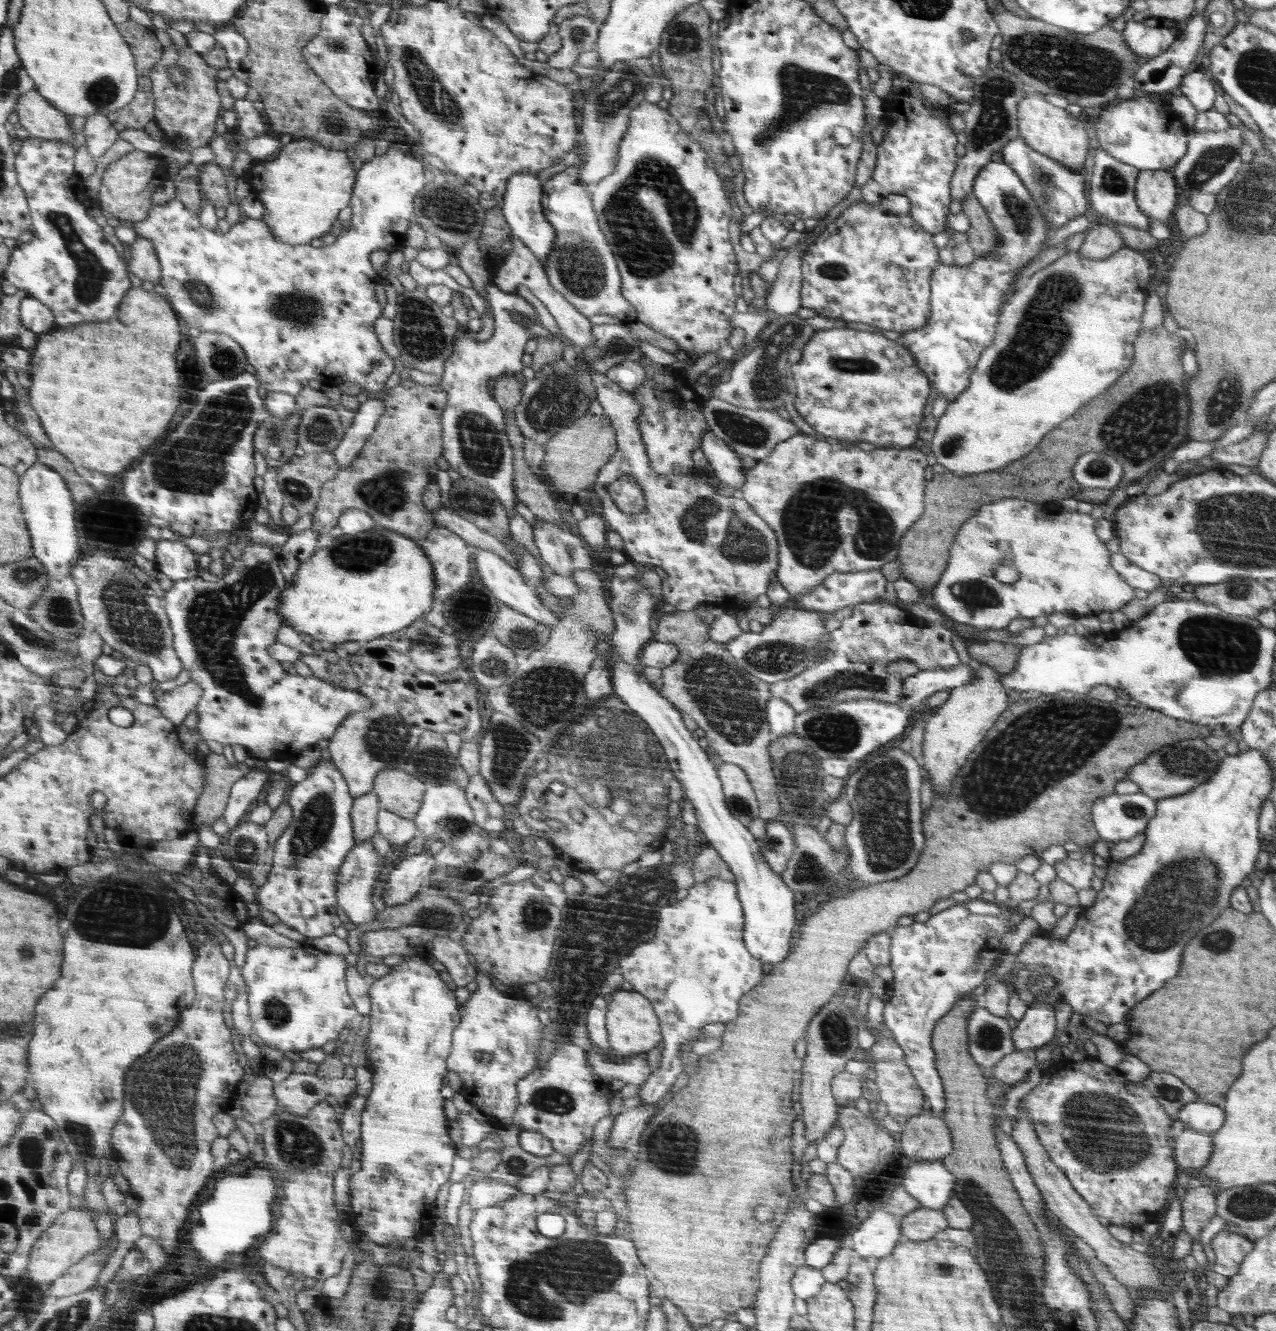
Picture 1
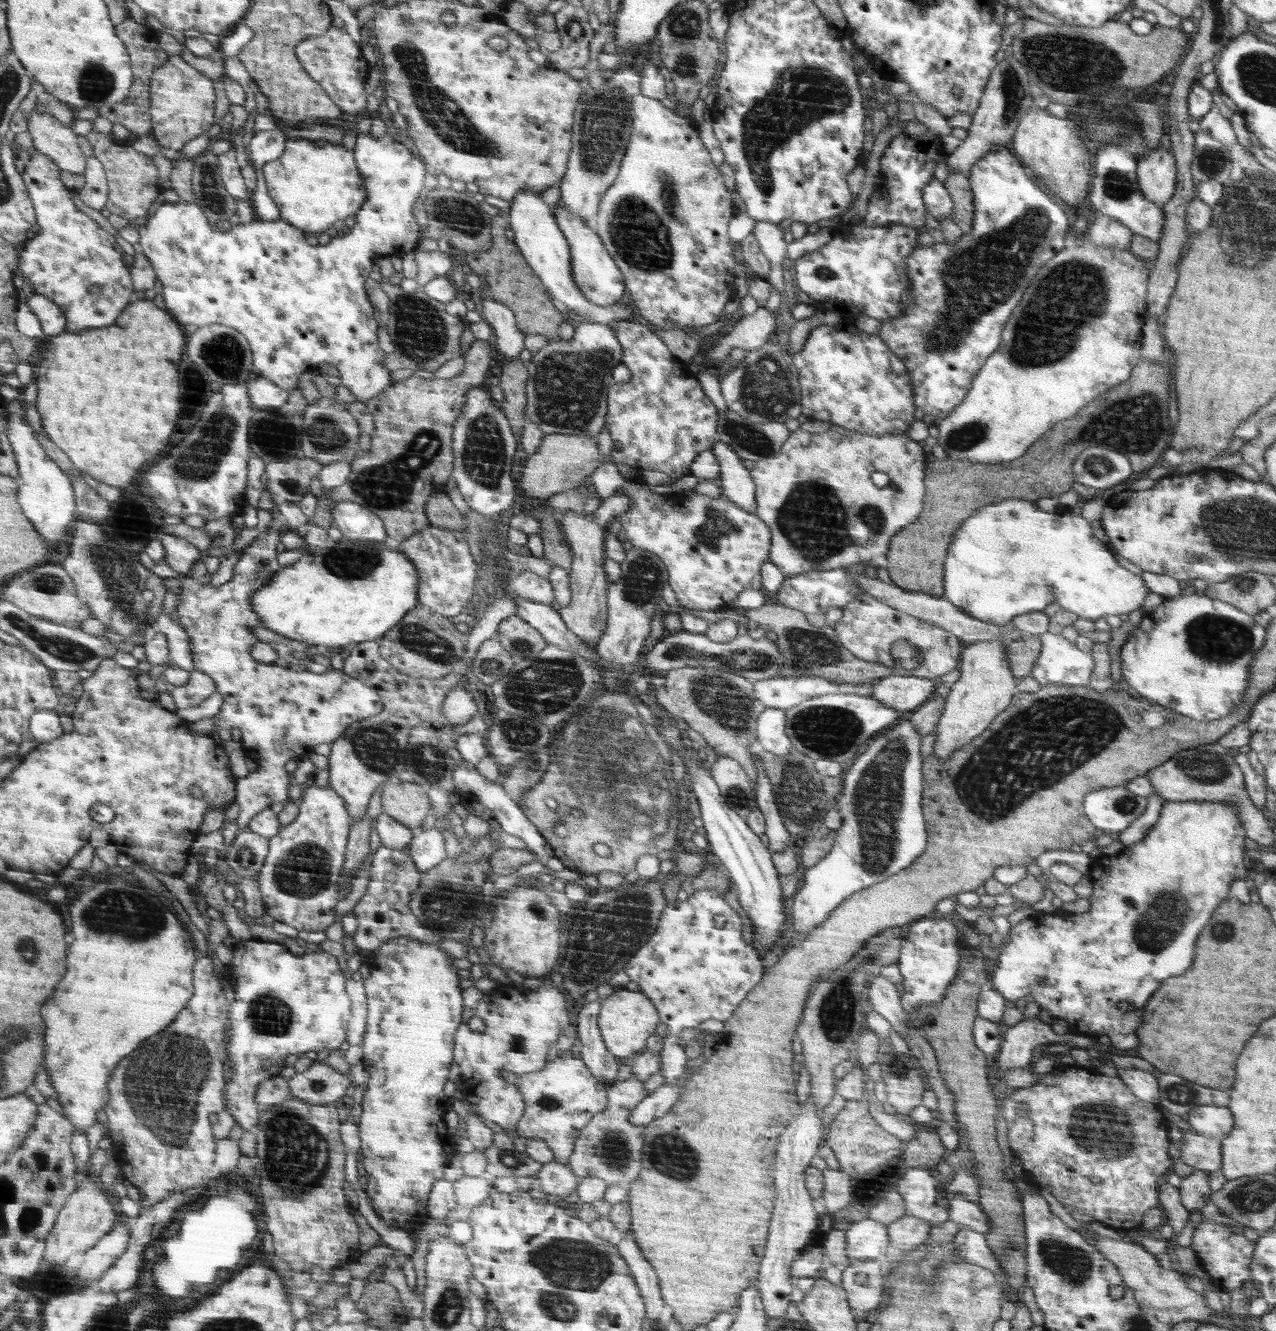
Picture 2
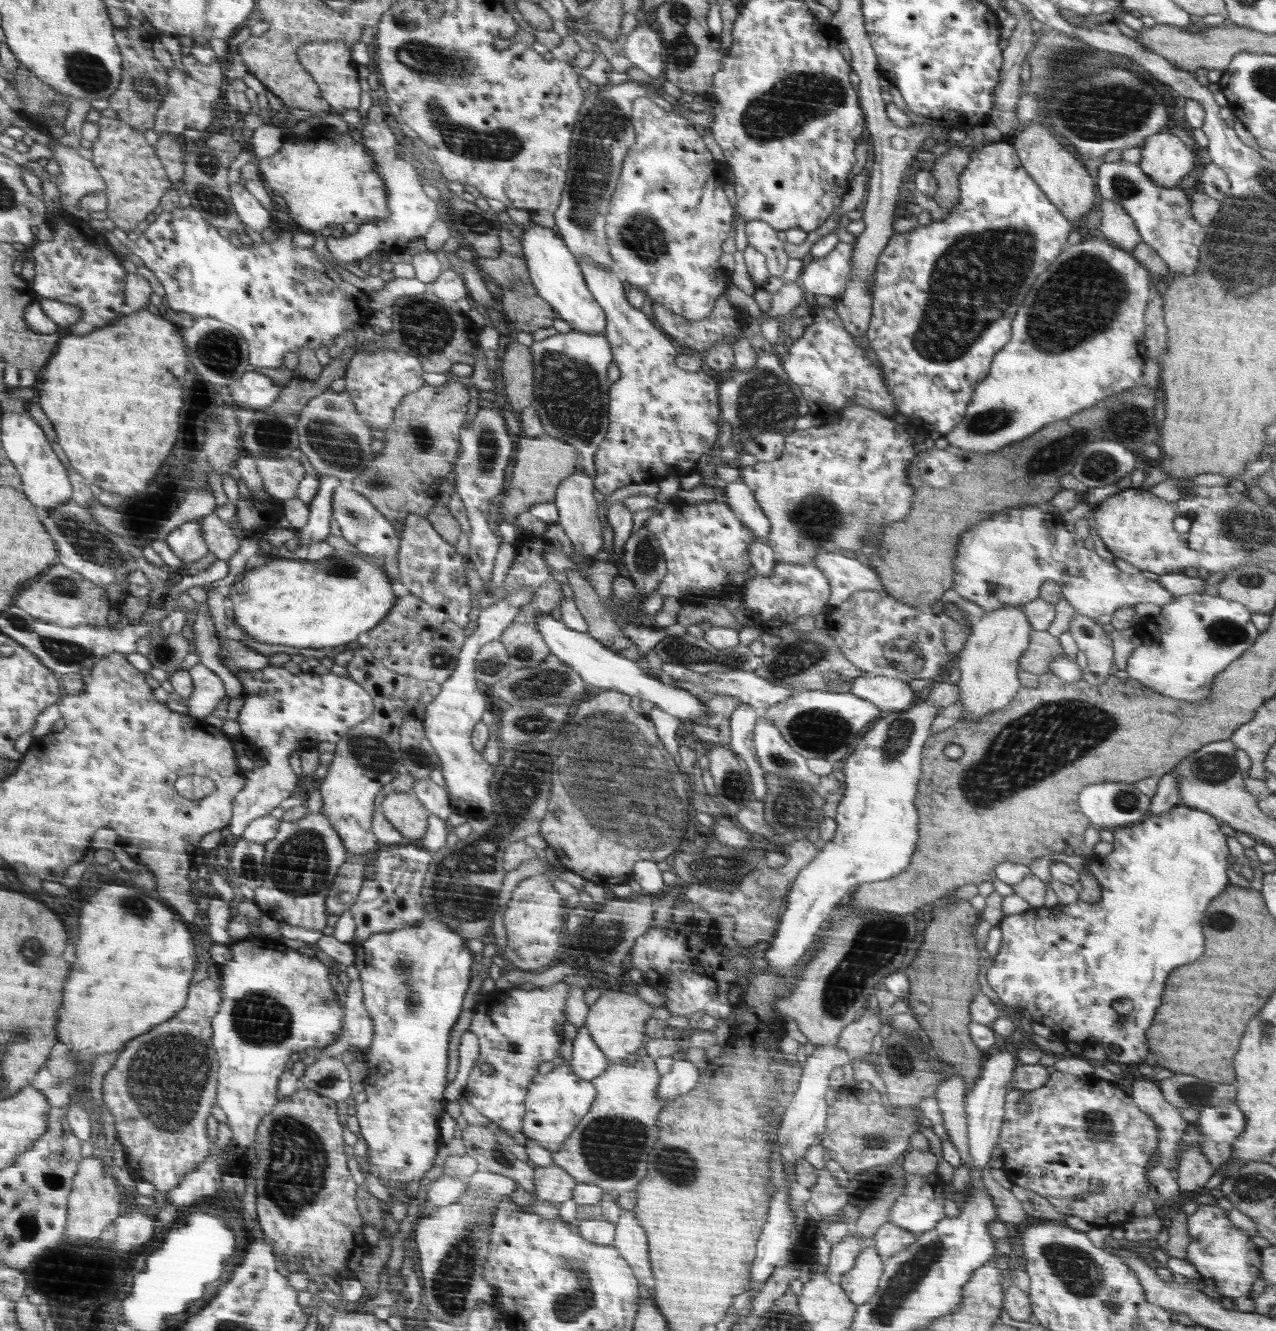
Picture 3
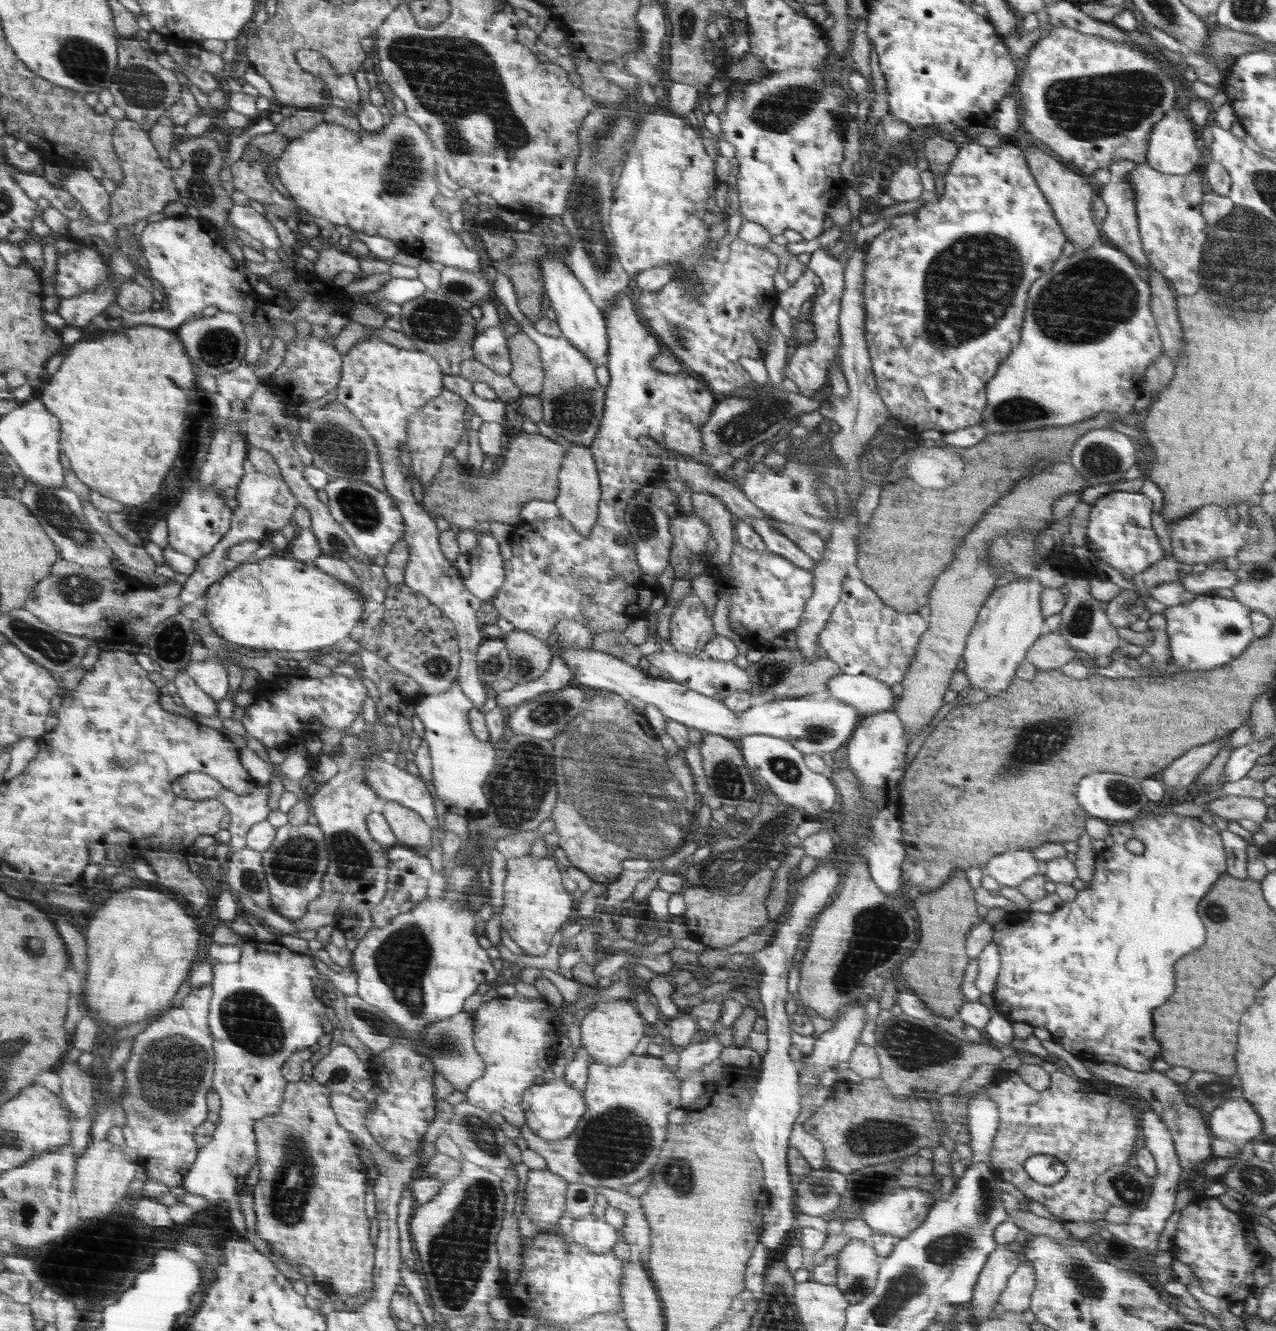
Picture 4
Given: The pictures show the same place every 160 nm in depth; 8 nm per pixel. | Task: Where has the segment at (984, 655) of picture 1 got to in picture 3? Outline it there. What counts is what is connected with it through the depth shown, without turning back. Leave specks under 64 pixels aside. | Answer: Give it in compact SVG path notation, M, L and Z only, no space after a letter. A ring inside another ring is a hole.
M1032 630L1030 646L1019 660L1019 668L1040 675L1048 672L1049 664L1060 655L1064 652L1058 637L1050 635L1047 630Z

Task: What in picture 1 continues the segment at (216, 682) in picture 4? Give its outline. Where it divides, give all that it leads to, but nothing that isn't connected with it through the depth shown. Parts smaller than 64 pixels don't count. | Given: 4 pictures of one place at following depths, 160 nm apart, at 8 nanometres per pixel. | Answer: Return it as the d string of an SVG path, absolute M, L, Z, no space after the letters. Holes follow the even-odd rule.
M191 680L166 692L156 705L176 726L182 726L192 712L197 710L204 693L202 686Z

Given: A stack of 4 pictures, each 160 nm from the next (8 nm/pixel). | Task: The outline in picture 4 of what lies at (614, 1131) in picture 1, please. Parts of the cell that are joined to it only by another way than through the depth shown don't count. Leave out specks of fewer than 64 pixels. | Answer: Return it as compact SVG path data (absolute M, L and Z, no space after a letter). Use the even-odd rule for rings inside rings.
M715 1035L704 1041L692 1041L689 1045L679 1049L679 1061L674 1069L674 1075L680 1079L686 1078L691 1072L701 1070L704 1064L712 1062L719 1057L725 1046Z

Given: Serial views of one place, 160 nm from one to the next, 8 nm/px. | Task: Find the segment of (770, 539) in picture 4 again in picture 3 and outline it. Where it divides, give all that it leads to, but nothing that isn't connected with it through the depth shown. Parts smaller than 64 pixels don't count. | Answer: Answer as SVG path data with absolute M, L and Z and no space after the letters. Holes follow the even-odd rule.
M740 478L723 486L727 504L735 512L735 515L743 521L745 526L752 529L752 532L756 533L756 538L766 540L771 529L771 522L763 513L764 510L756 502L746 483Z

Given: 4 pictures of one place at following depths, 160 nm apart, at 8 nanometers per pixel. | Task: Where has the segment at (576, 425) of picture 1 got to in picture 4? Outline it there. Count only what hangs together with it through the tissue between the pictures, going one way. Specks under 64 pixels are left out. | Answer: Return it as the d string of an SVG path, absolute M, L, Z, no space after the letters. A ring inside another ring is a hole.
M521 432L512 440L505 460L498 471L490 477L475 478L471 475L471 465L454 457L453 453L444 458L441 470L428 488L424 488L424 510L442 516L449 523L457 524L462 529L476 529L480 522L496 521L515 527L522 518L520 511L523 504L531 500L553 502L559 495L559 472L562 470L566 451L558 442L540 433ZM460 472L466 475L466 483L462 483ZM472 482L476 489L470 491Z

